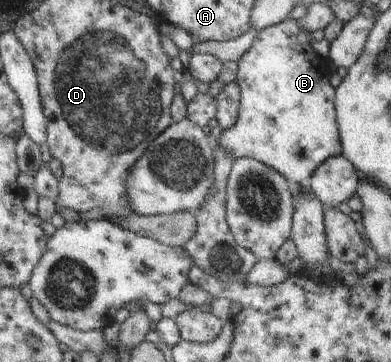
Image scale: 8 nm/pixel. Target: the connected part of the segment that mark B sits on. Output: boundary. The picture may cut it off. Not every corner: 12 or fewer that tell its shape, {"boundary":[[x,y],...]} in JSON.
{"boundary":[[291,18],[237,62],[219,148],[310,186],[343,154],[335,88]]}

